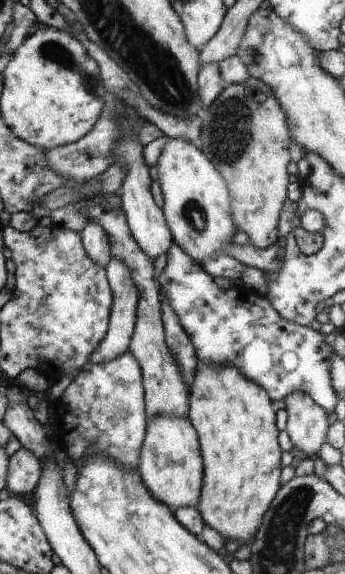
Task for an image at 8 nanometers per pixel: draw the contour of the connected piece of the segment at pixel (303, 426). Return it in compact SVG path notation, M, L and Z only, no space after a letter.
M292 391L286 399L286 411L288 414L288 421L285 428L290 441L298 451L302 451L306 458L314 459L318 455L318 451L328 441L329 427L328 412L321 405L314 403L314 400L308 393L304 391Z

